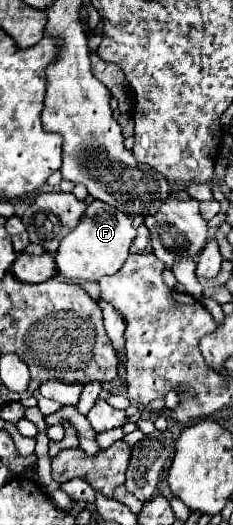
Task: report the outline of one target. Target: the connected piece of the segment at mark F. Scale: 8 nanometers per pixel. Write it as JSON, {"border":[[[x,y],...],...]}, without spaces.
{"border":[[[93,200],[79,224],[61,240],[61,246],[55,252],[55,262],[63,278],[69,280],[87,280],[97,282],[103,276],[115,274],[129,256],[129,246],[135,240],[135,228],[127,214],[107,206],[99,200]]]}

